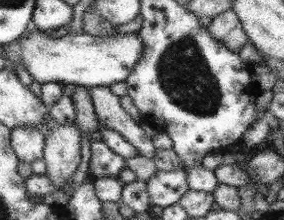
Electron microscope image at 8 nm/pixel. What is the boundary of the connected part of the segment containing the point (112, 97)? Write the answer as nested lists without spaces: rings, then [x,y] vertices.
[[[109,86],[89,87],[89,92],[98,120],[104,126],[118,131],[118,134],[122,135],[128,143],[136,147],[140,156],[153,159],[158,148],[156,138],[148,137],[139,123],[126,113],[120,97],[112,93]]]

